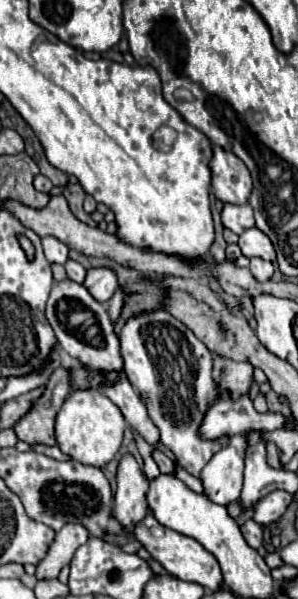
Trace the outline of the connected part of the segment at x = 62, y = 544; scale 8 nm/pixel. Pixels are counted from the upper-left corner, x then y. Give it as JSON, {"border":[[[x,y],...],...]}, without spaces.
{"border":[[[67,523],[57,533],[53,545],[47,551],[47,557],[37,565],[37,579],[53,579],[59,575],[59,571],[71,563],[73,553],[77,547],[87,543],[89,531],[81,523]]]}

